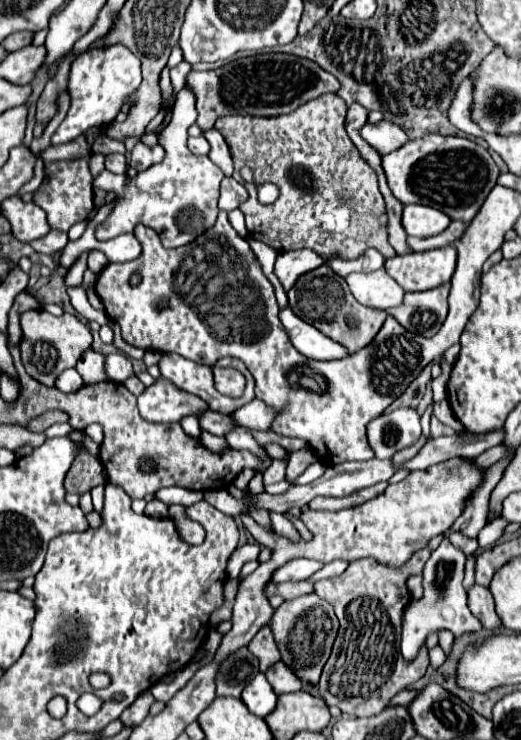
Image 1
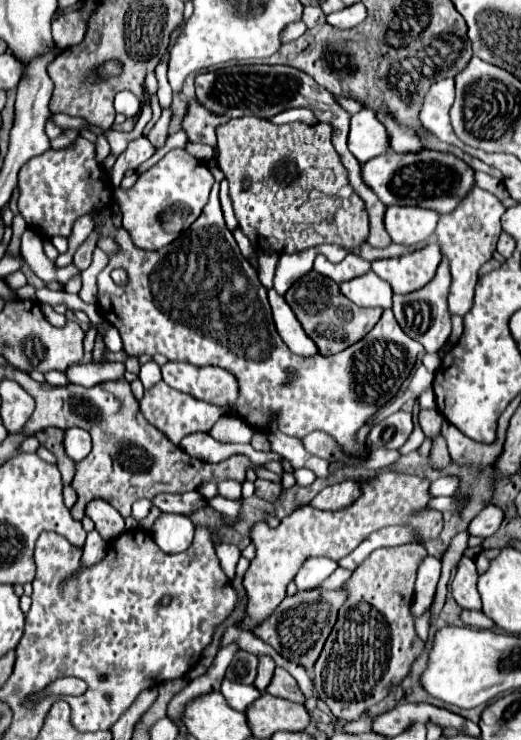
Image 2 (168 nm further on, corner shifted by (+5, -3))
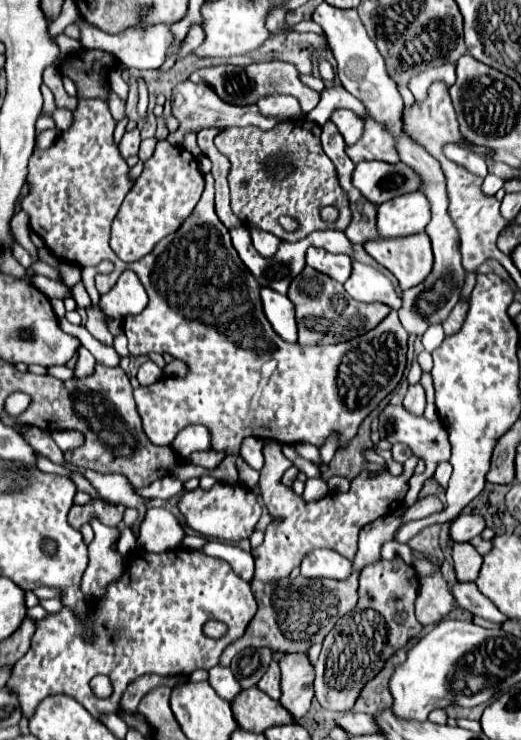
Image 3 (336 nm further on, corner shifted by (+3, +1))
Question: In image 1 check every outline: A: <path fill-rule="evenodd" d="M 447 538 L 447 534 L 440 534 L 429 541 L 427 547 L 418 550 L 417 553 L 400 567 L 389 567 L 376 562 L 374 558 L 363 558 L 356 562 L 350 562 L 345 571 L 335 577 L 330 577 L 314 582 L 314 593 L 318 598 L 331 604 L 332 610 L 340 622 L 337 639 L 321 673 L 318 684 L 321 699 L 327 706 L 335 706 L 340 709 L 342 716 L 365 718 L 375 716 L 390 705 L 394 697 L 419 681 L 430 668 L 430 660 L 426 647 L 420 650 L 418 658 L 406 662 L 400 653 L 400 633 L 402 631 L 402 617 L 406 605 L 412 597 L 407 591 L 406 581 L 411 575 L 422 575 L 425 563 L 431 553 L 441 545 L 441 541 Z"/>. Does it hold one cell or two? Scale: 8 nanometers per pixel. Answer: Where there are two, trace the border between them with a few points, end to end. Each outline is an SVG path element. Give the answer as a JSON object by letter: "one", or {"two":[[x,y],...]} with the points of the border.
{"A":"one"}

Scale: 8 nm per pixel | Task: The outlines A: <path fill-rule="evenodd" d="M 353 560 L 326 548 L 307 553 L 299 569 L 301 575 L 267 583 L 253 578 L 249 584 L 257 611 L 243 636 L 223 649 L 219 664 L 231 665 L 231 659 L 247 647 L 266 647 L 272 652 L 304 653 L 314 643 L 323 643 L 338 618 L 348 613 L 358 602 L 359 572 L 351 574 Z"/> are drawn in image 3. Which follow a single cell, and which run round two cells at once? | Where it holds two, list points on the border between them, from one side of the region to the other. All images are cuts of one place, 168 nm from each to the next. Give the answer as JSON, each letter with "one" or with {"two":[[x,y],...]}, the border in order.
{"A":{"two":[[351,574],[339,580],[326,577],[309,578],[300,576]]}}

